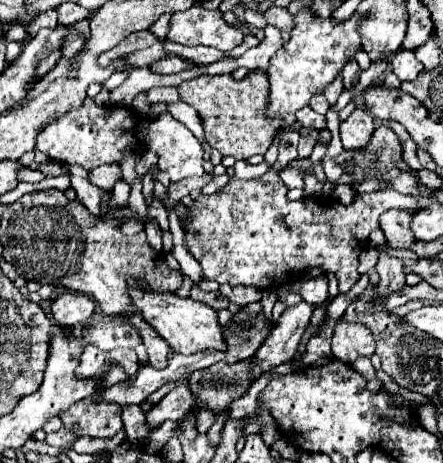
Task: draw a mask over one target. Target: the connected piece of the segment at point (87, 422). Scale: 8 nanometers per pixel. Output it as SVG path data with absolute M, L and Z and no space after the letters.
M81 399L65 415L61 415L61 421L65 427L71 427L71 423L79 425L77 435L89 435L89 437L113 437L123 429L121 421L121 407L117 403L95 403L93 399Z

